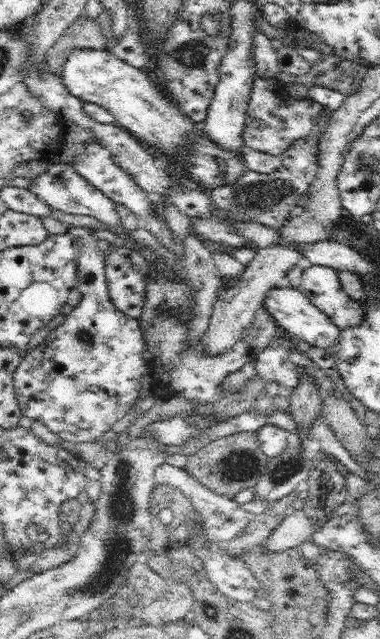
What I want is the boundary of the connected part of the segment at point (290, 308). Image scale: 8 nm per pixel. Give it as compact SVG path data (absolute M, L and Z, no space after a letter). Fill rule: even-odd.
M277 286L267 293L264 300L264 307L268 314L278 324L280 330L288 332L289 336L295 339L305 340L310 345L321 348L329 348L334 344L338 344L341 329L331 322L331 319L300 291L300 288Z

